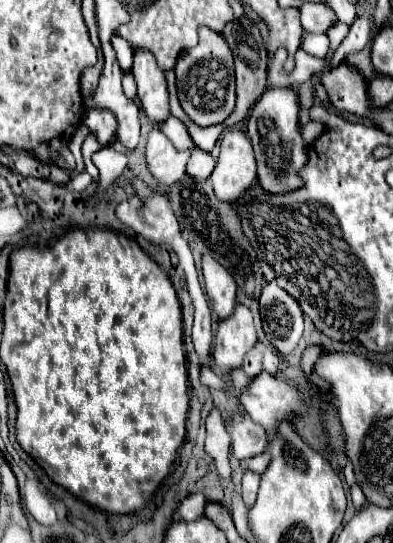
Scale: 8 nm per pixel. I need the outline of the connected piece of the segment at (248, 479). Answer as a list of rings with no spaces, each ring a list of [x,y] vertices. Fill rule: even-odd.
[[[245,473],[245,475],[243,475],[243,501],[245,501],[247,505],[251,505],[251,503],[255,501],[257,489],[259,489],[259,475]]]

